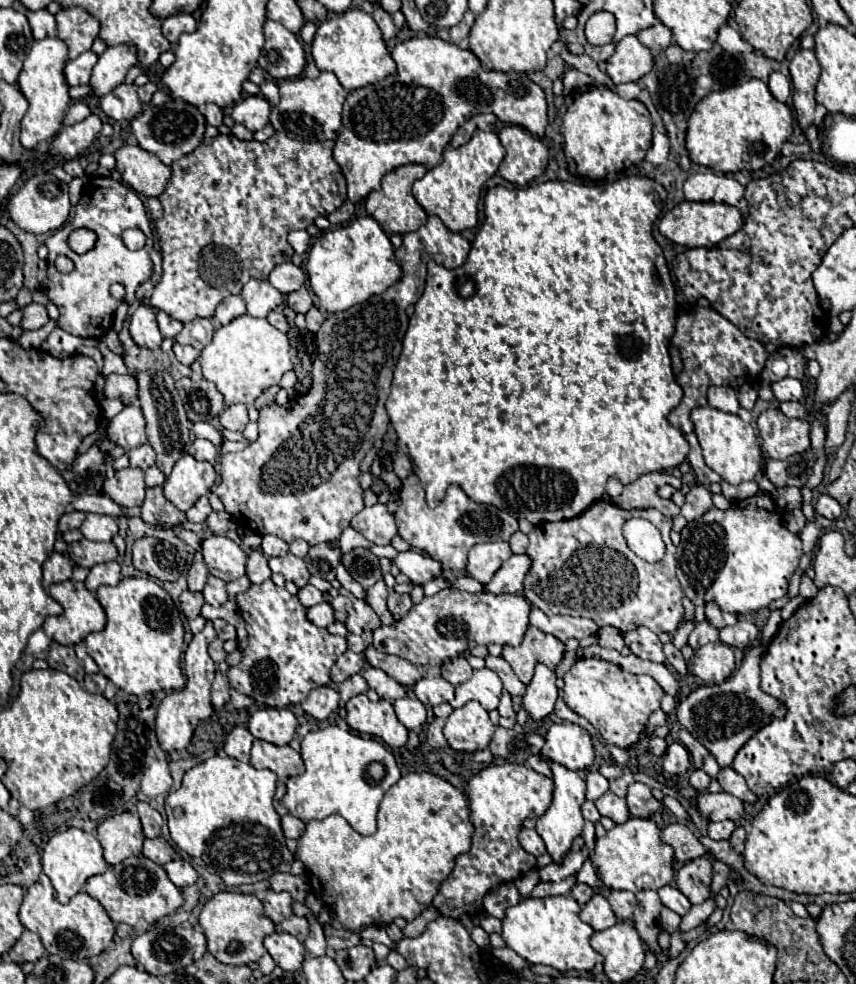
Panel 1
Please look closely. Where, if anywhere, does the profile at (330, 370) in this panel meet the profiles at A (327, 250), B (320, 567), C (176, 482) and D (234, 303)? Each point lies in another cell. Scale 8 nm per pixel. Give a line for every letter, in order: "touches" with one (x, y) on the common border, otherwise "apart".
A: touches (375, 294)
B: touches (321, 542)
C: touches (217, 478)
D: apart

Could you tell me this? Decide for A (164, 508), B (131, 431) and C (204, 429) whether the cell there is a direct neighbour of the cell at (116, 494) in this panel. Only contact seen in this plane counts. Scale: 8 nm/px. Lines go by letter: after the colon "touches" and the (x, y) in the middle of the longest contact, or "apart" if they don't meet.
A: touches (143, 499)
B: apart
C: apart

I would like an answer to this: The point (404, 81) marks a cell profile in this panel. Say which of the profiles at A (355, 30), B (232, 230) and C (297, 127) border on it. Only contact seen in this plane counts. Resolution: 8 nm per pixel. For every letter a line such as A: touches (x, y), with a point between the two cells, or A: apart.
A: touches (370, 84)
B: touches (340, 169)
C: touches (341, 116)

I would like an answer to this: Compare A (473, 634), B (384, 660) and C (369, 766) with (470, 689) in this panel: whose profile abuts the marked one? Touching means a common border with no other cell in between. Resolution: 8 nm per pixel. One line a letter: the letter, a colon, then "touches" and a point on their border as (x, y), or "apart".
A: apart
B: apart
C: apart

